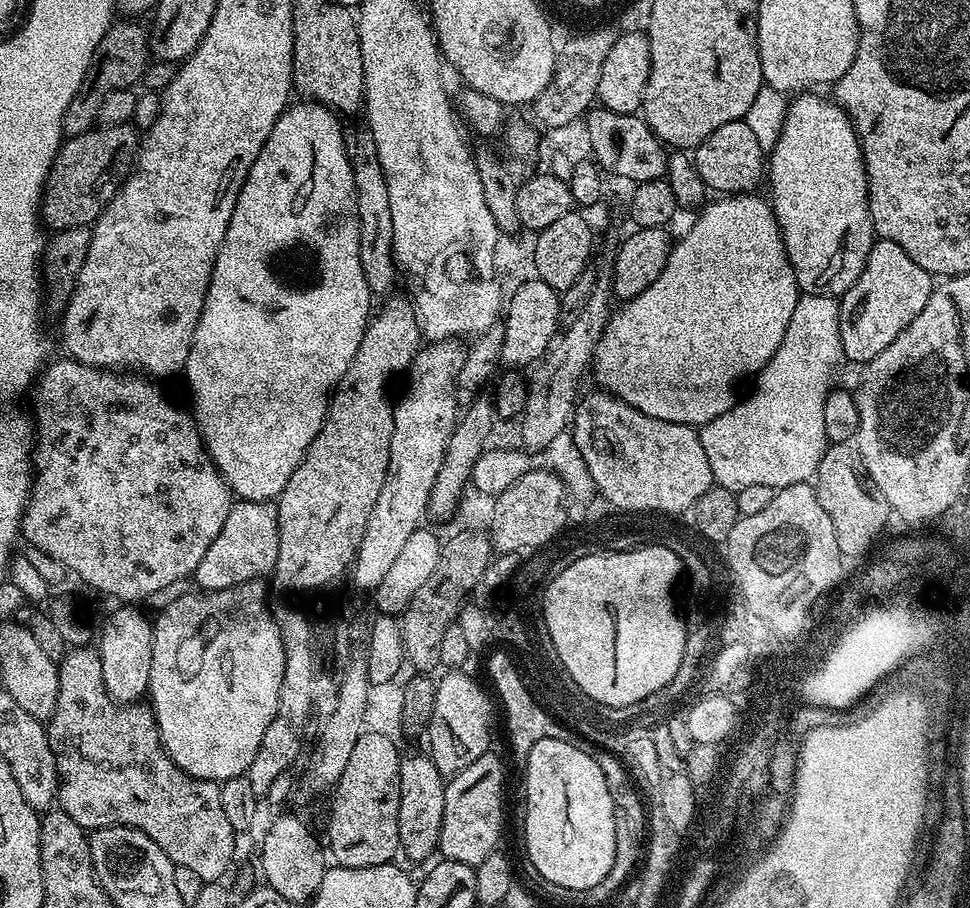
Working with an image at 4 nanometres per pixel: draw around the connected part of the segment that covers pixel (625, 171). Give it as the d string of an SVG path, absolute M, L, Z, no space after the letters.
M596 106L587 113L588 144L592 147L591 155L595 163L605 173L615 174L625 181L645 184L659 180L666 172L666 148L653 134L648 123L639 115L619 116L603 106Z

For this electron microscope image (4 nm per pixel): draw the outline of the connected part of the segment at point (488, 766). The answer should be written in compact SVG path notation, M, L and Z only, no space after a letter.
M493 754L479 756L470 766L466 766L460 772L455 773L445 783L444 797L444 821L442 822L442 834L440 835L439 855L445 860L462 862L463 864L478 865L489 854L501 847L500 835L504 832L504 764Z

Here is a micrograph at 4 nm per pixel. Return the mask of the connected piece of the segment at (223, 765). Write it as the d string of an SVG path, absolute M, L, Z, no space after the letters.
M210 592L207 594L189 594L178 598L178 602L166 606L155 617L152 625L152 657L150 658L150 682L148 683L147 695L152 696L150 707L156 716L156 725L160 731L160 741L164 743L164 749L172 756L172 760L178 767L194 778L203 780L215 780L223 782L235 776L245 775L248 767L254 760L254 754L262 743L262 736L266 728L270 726L278 710L279 691L282 685L282 674L284 673L284 651L282 650L282 638L272 619L272 613L260 600L248 596L245 600L232 600L233 593Z

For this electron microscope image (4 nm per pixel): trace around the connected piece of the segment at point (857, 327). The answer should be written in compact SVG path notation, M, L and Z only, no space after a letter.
M877 239L866 258L866 266L862 270L858 282L854 282L854 286L850 286L850 290L844 293L840 300L840 337L842 338L844 360L848 362L853 360L859 366L865 366L878 357L878 354L882 353L882 350L886 350L890 346L890 342L894 342L902 330L905 330L906 326L918 317L922 308L926 306L933 287L932 275L926 270L922 270L922 266L918 266L918 262L914 262L914 258L910 258L910 254L906 254L906 250L902 250L902 246L894 246L894 242L889 240Z

